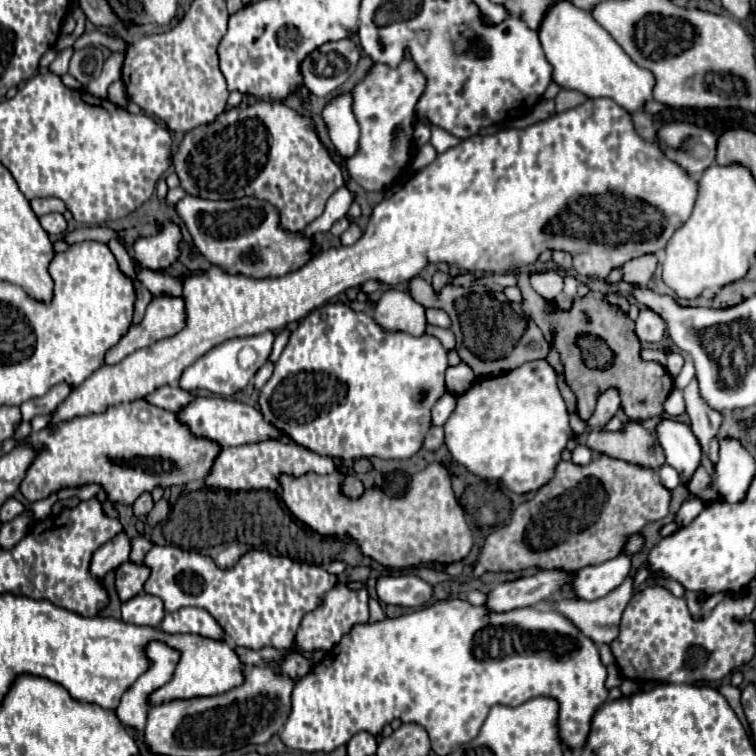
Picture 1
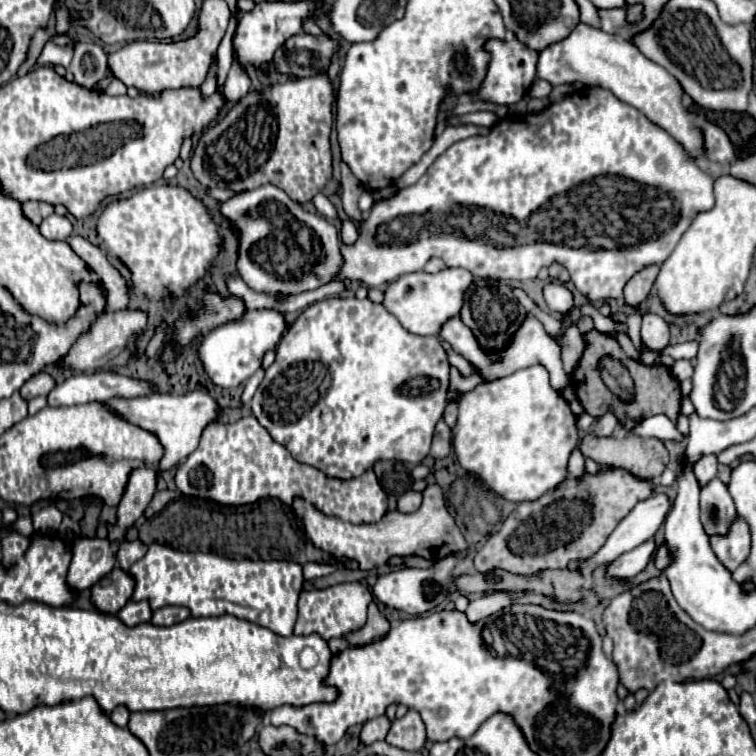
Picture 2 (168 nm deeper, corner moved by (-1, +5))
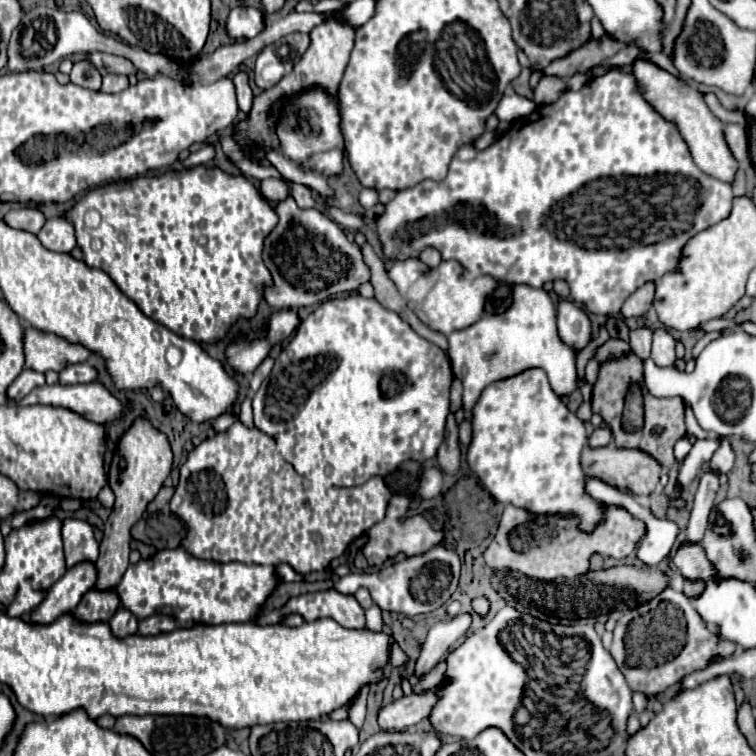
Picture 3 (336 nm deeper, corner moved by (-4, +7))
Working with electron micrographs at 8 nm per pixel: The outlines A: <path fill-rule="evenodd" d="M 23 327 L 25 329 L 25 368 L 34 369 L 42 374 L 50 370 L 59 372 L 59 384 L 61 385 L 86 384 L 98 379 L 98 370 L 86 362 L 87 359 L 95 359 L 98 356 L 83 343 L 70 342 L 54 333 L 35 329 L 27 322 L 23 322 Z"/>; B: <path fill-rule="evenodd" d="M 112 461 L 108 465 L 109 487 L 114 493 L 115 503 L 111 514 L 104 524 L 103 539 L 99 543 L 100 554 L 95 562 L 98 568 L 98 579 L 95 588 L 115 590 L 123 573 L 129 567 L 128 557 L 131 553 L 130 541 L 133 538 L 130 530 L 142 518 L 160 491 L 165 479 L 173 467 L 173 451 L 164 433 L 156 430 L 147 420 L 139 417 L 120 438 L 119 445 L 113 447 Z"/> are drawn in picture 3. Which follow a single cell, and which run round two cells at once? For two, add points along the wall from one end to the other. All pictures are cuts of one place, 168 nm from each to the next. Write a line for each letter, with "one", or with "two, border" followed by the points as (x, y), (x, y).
A: two, border (85, 362), (70, 364), (58, 371)
B: one

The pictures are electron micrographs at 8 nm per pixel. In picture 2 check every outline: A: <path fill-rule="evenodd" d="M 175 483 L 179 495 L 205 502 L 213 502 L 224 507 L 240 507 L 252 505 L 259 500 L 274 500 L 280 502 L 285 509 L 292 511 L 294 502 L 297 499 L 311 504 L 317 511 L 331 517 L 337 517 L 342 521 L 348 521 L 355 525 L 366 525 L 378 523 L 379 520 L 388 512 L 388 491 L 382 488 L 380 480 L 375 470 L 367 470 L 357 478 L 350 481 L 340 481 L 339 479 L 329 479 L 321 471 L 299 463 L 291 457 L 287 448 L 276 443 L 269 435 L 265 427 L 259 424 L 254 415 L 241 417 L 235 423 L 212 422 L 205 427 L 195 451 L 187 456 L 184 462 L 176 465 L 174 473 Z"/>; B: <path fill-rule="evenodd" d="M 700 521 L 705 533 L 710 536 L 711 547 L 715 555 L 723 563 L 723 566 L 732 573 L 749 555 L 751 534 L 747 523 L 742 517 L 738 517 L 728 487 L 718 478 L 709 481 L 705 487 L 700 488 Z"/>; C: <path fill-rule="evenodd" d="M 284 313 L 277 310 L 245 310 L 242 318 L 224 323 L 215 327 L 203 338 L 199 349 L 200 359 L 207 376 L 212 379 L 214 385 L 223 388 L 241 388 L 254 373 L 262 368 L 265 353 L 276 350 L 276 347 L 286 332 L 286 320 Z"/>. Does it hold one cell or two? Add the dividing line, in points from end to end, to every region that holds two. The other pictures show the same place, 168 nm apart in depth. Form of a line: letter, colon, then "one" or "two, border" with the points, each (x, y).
A: one
B: two, border (738, 518), (730, 525), (725, 534), (710, 536)
C: one

